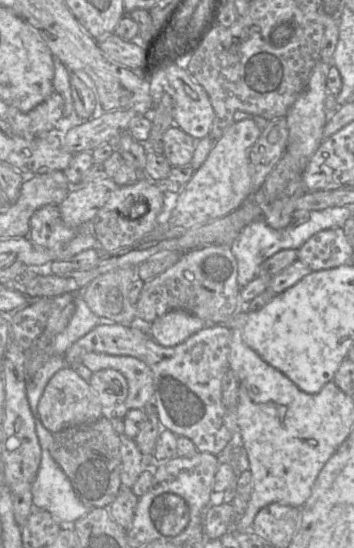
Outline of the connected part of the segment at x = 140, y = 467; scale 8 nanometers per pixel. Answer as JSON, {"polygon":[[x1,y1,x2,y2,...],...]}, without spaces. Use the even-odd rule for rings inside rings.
{"polygon":[[121,435,121,483,132,488,138,477,147,470,154,456,143,454,136,442,125,435]]}

